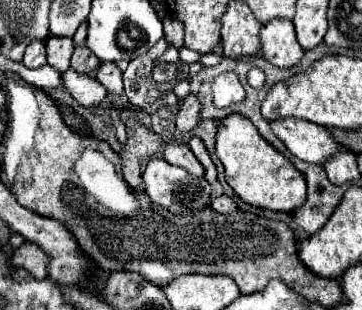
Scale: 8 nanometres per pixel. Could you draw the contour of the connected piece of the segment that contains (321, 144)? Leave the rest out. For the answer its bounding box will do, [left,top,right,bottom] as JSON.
[270,119,340,165]

